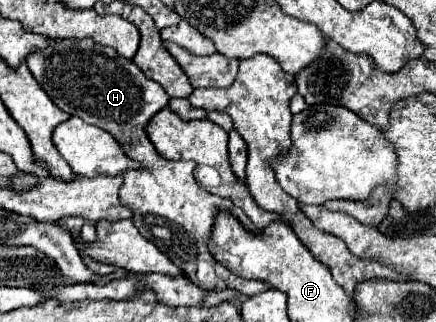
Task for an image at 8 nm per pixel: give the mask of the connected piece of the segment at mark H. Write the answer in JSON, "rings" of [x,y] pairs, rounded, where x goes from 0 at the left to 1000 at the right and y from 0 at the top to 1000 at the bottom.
{"rings":[[[112,121],[108,152],[67,165],[62,208],[94,276],[140,345],[177,357],[204,388],[259,413],[282,475],[319,500],[323,525],[296,525],[278,537],[282,575],[273,587],[273,618],[305,655],[300,680],[319,724],[365,780],[374,780],[424,848],[424,860],[484,904],[539,898],[557,916],[589,916],[617,898],[617,885],[603,873],[562,873],[511,835],[511,823],[489,811],[475,773],[489,680],[502,649],[544,668],[544,680],[571,717],[589,717],[585,699],[525,618],[484,606],[452,575],[443,550],[443,500],[388,500],[365,488],[351,463],[351,444],[337,438],[337,376],[388,320],[388,295],[365,258],[337,245],[305,189],[278,177],[264,152],[222,140],[213,121]]]}

